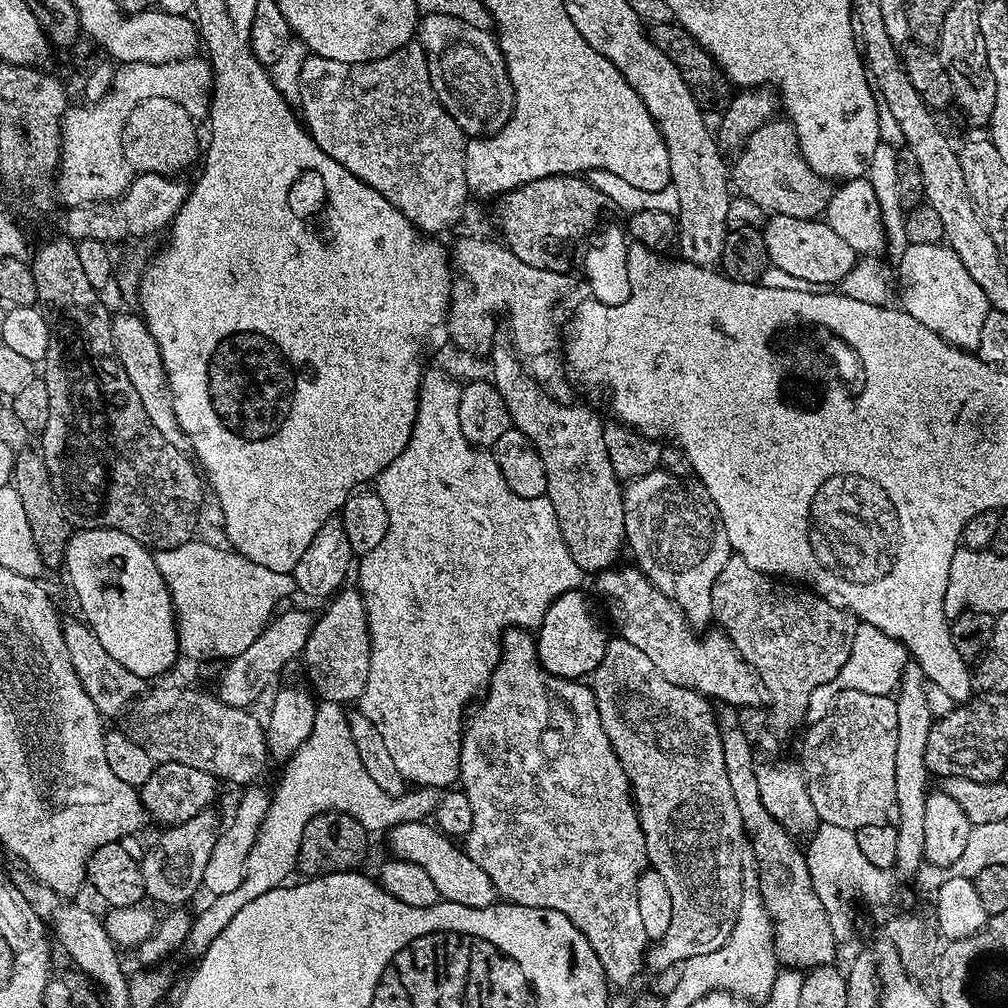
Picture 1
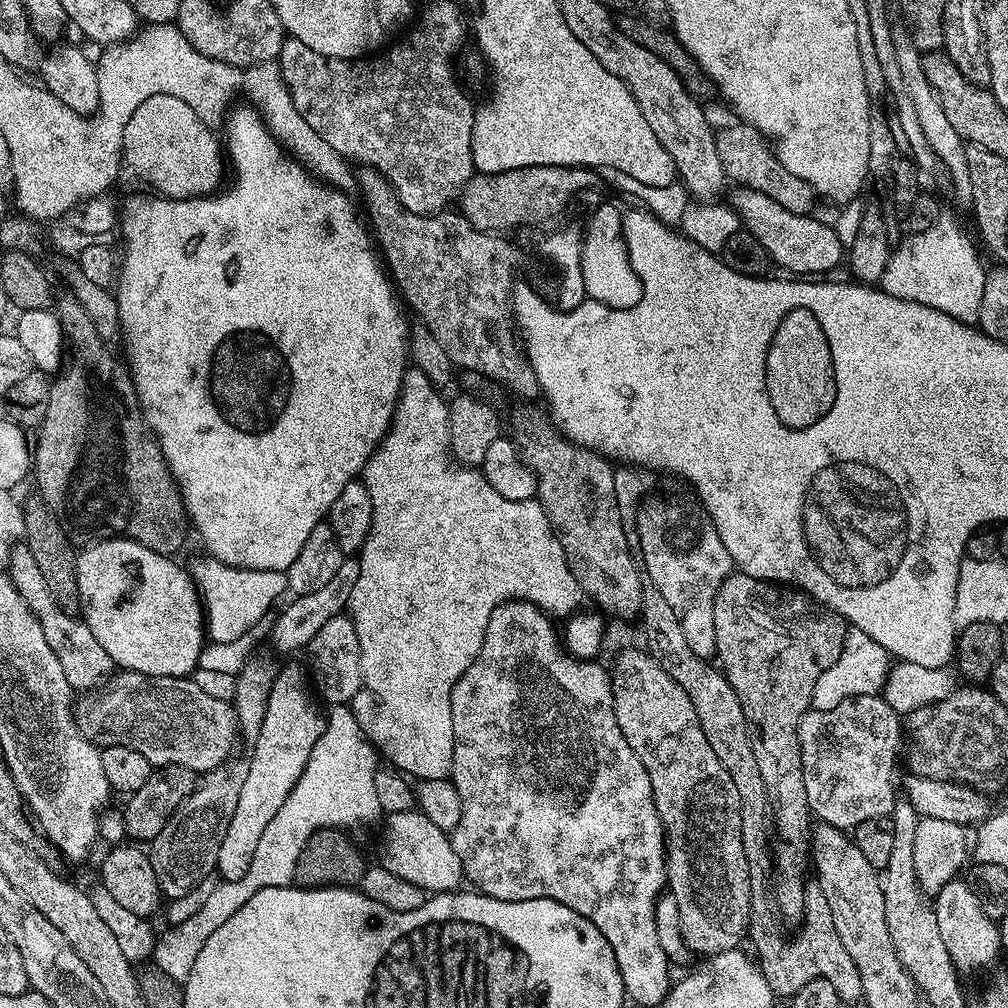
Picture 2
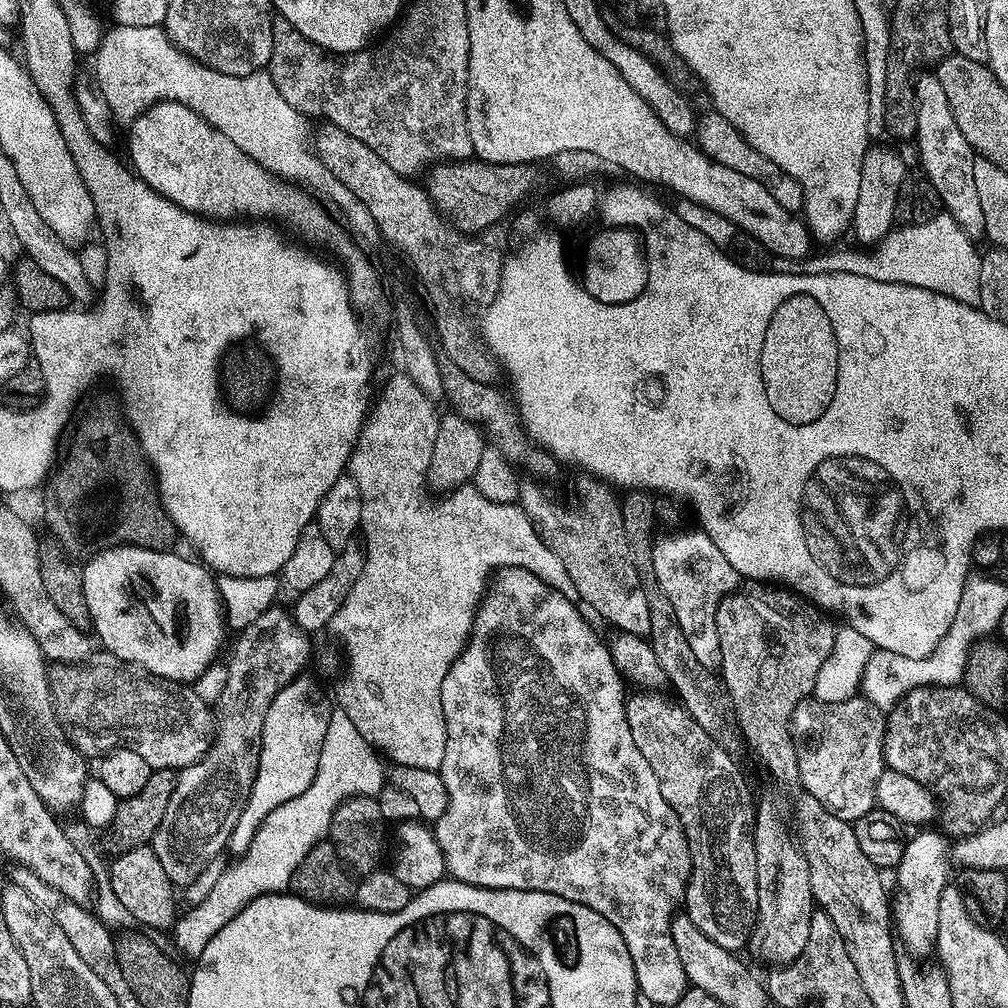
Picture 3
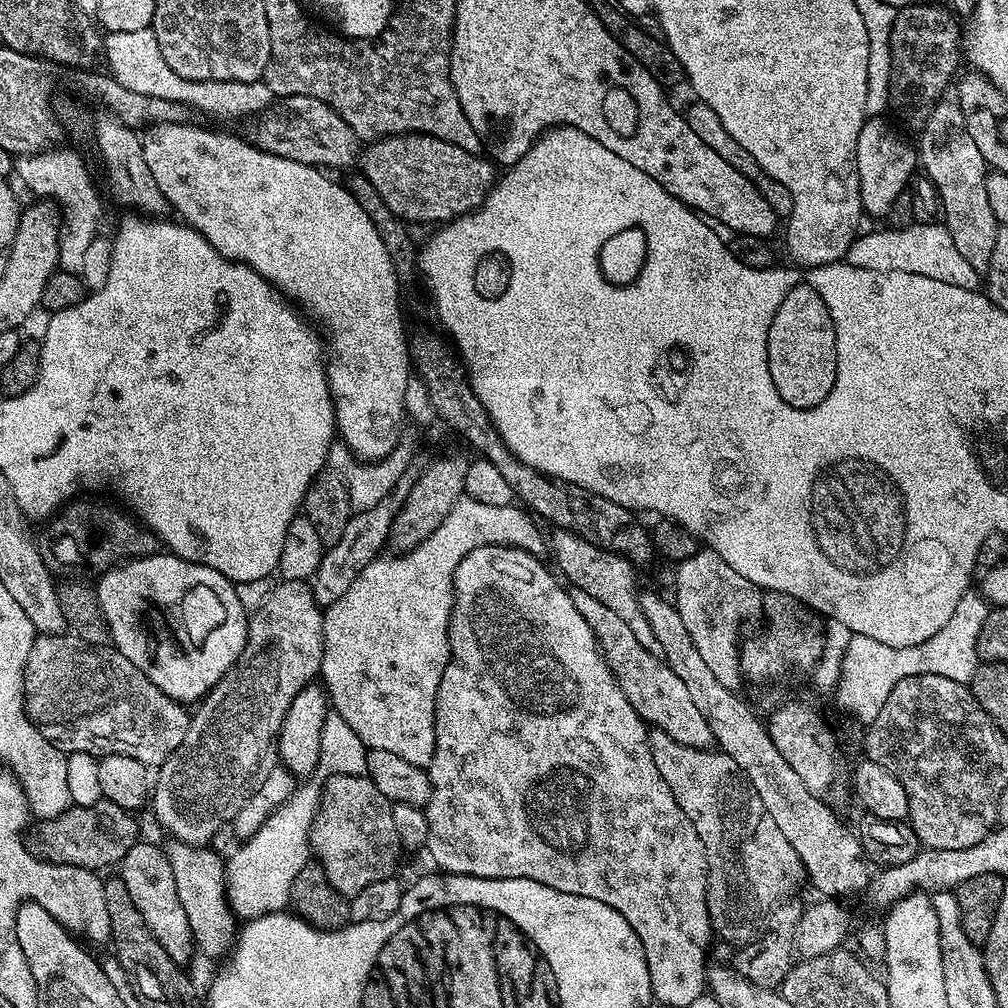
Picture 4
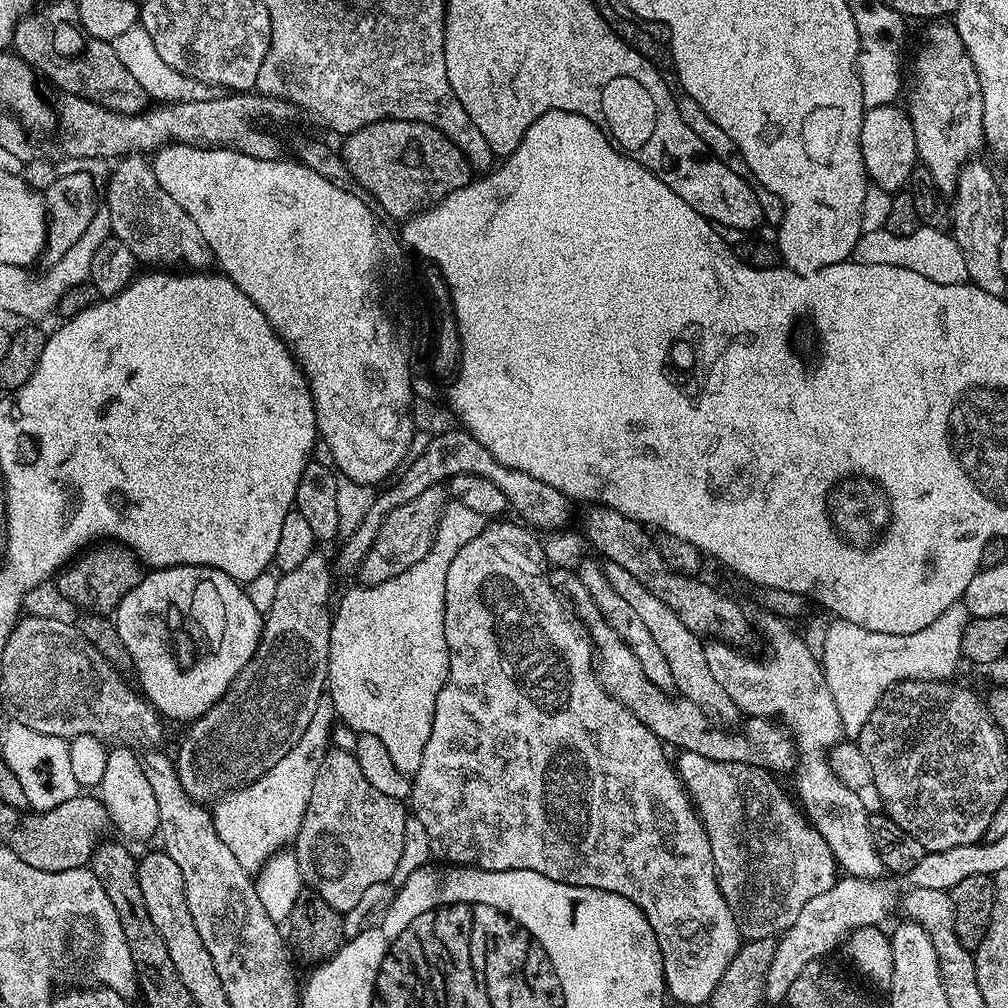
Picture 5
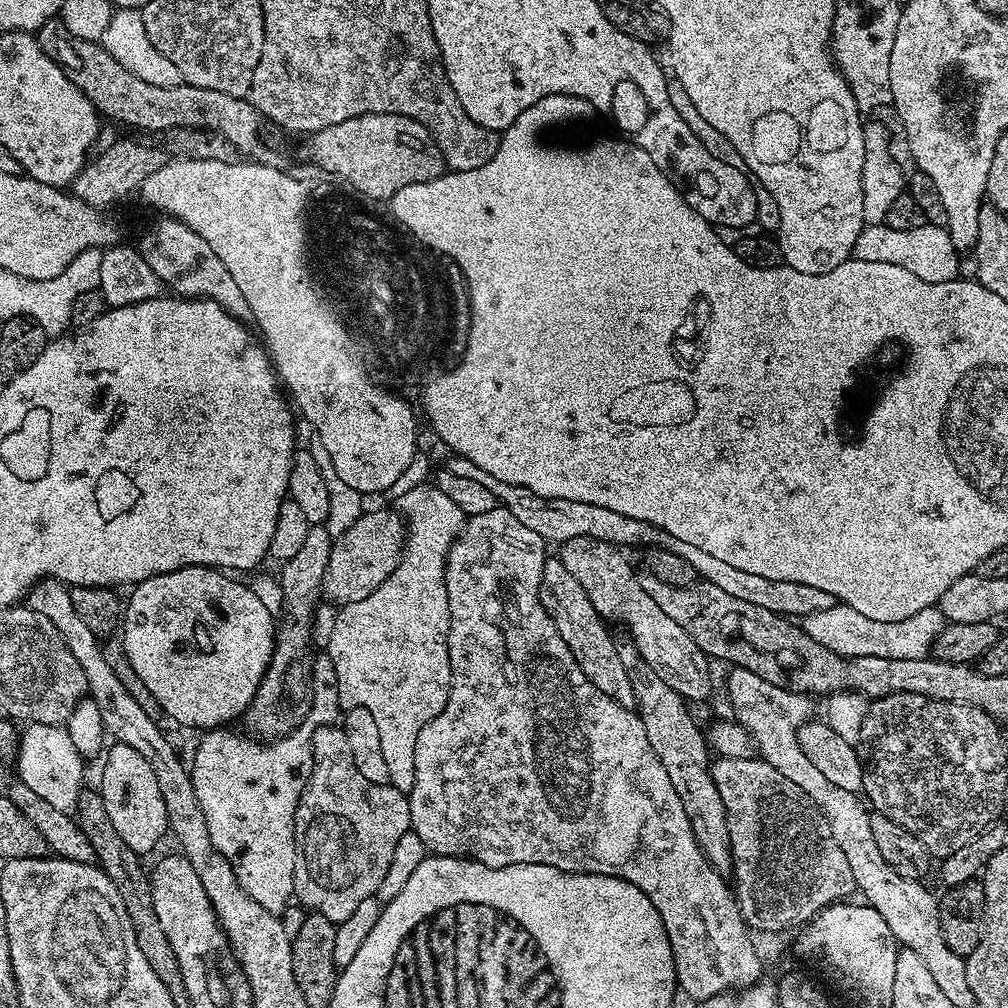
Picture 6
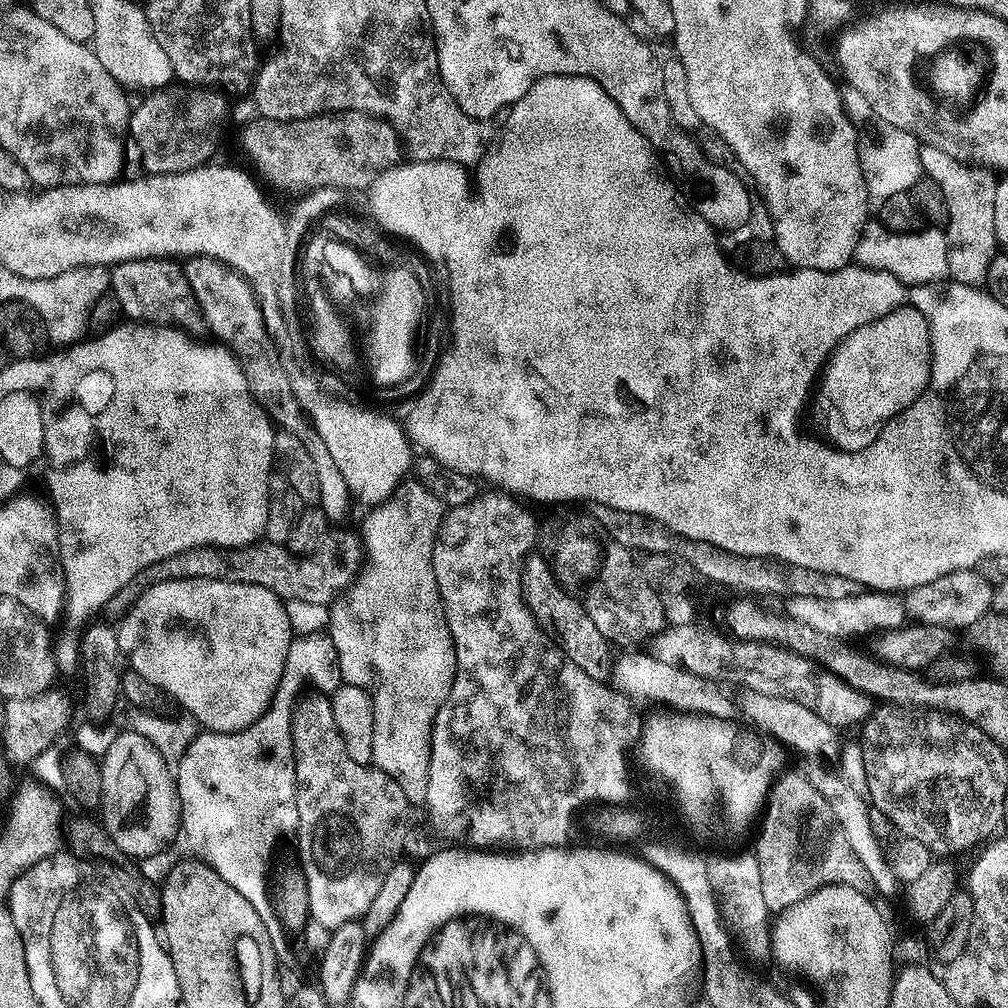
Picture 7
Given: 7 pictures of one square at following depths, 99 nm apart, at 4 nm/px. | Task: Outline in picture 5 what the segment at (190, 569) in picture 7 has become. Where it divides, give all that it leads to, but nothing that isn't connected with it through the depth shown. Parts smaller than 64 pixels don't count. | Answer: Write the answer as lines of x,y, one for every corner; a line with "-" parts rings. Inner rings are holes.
444,484
430,486
413,501
405,502
397,509
391,510
378,530
373,548
366,554
358,571
361,585
381,584
390,578
398,578
398,574
406,574
414,562
422,562
432,548
444,507
450,502
450,493

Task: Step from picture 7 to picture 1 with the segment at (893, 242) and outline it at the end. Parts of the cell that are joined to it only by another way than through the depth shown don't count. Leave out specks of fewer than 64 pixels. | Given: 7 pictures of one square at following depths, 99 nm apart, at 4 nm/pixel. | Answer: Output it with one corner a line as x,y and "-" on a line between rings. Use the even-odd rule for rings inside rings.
947,243
909,244
898,265
900,271
899,307
909,312
922,326
938,334
955,348
976,350
982,322
990,311
984,291
962,266
962,258

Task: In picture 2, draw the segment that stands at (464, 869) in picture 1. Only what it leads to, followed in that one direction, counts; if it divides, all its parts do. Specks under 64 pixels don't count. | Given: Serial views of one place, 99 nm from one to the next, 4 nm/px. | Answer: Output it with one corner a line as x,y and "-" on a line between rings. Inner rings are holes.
418,810
387,813
383,824
382,866
390,870
390,874
398,874
398,878
406,878
406,882
414,882
414,886
424,889
428,894
455,892
461,887
460,880
463,881
465,875
458,854
454,854
449,833
434,826
434,822
430,822
430,818
426,818

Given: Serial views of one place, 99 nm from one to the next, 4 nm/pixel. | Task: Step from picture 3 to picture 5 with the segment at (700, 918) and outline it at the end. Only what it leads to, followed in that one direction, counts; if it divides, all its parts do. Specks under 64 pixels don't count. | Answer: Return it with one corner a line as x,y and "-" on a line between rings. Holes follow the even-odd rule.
680,752
677,757
674,760
676,775
684,783
684,789
688,791
688,796
692,800
692,807
696,809
696,815
699,816
702,826
710,838
710,854
714,854
718,890
722,894
722,898
726,898
726,906
730,906
730,914
734,914
734,922
738,926
741,937
745,941
761,940
767,936
779,937
781,932
785,932
792,925
794,918
798,918
798,910
802,910
802,906
806,906
806,902
810,902
810,898
815,898
825,890
830,890
830,886
836,884
838,865
836,859
832,856
830,846
826,846
822,834
818,834
811,823
806,822
805,817
798,811
797,805
795,803
792,805
788,801
787,794
776,785
777,777
775,775
759,768
754,768
750,764
714,762
710,758
702,758
702,754
694,754
693,752

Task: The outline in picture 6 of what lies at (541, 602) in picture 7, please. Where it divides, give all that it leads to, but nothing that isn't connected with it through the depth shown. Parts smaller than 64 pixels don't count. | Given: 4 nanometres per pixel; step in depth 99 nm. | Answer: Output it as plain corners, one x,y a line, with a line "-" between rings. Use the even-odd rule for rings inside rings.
552,558
544,565
544,573
540,582
540,601
548,611
548,617
558,626
558,634
566,642
566,646
574,654
582,674
602,694
606,694
614,702
618,702
626,709
632,710
636,707
634,690
628,677
628,671
622,666
622,658
618,658
617,641
612,641
608,633
605,617
594,610
590,598
586,598
586,590
578,586
578,581
570,575
570,570
562,566
558,558

